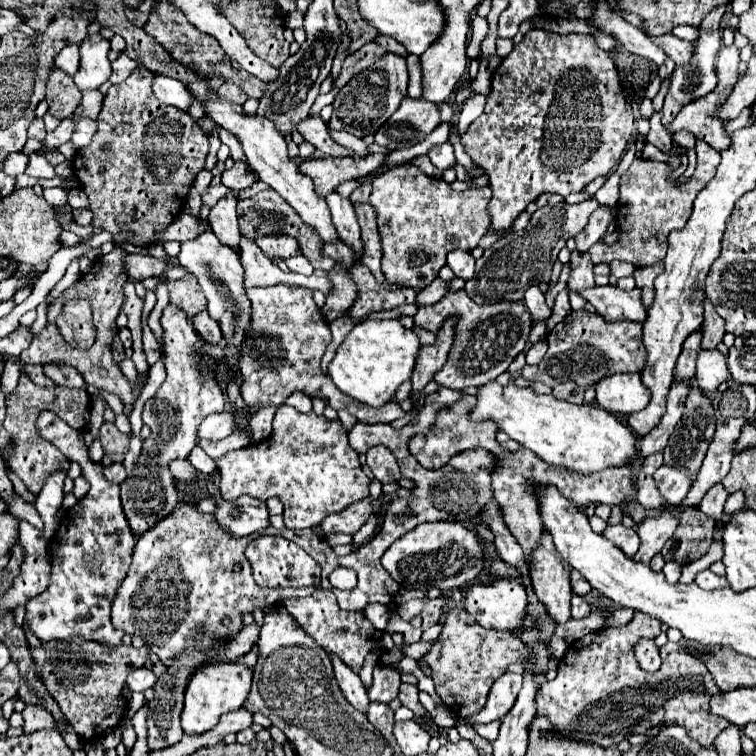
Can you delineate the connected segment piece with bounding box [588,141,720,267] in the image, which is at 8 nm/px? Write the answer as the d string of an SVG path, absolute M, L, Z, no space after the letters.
M696 141L696 155L698 165L692 175L692 179L684 185L674 185L668 179L668 165L650 161L650 159L634 159L628 171L620 177L620 201L616 205L618 209L618 241L614 245L596 243L590 247L592 261L598 263L610 263L614 259L628 261L636 267L646 267L662 261L666 257L666 235L674 229L682 229L692 213L692 203L696 193L700 193L708 181L714 177L716 167L720 163L720 153L706 145L704 141Z

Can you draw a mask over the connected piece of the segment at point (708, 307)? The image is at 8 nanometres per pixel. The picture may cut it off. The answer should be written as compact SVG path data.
M708 297L704 299L704 323L700 327L700 333L702 333L702 349L716 349L716 345L722 341L722 337L726 333L724 321L716 313L716 309L708 301Z

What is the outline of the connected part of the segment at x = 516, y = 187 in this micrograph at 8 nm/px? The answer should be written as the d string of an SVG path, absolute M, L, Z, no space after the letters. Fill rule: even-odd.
M530 29L492 73L492 89L486 97L486 109L462 135L466 153L486 171L492 189L488 205L490 231L510 231L514 219L542 193L558 193L566 197L568 193L582 191L590 181L606 177L610 169L618 165L632 135L634 113L628 109L612 59L606 51L596 47L594 35L558 35Z

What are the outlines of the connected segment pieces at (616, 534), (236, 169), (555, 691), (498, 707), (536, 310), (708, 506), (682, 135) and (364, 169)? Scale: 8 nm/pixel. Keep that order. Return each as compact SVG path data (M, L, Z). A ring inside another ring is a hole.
M608 525L604 529L604 537L610 539L616 547L620 547L628 557L634 557L634 553L638 551L638 545L640 545L638 533L624 525Z
M236 161L232 169L228 169L228 171L222 173L222 185L230 187L230 189L236 189L236 191L248 189L248 187L252 187L256 181L258 181L256 175L248 169L248 165L246 165L244 161Z
M636 613L634 619L620 629L610 627L610 629L594 631L594 633L574 641L558 663L558 677L550 683L540 685L540 689L536 693L538 715L546 715L552 721L552 725L558 729L558 733L562 733L562 735L572 737L576 741L596 743L602 747L618 745L628 735L646 733L654 725L682 725L682 727L686 727L690 737L694 737L700 745L712 745L714 737L718 737L718 733L722 729L726 729L726 725L730 725L730 723L718 715L710 715L706 709L710 697L720 691L718 685L714 683L714 679L710 677L708 669L700 663L698 671L694 671L694 667L692 667L692 671L686 671L686 667L678 665L678 659L668 659L668 665L666 665L664 647L662 647L662 669L658 673L648 675L636 663L636 657L634 657L636 641L642 637L656 639L660 635L660 625L662 623L658 623L654 617ZM692 675L700 677L700 683L696 687L690 685Z
M504 673L502 677L498 677L498 681L494 681L482 713L474 713L474 717L464 717L464 719L458 717L458 723L476 727L480 723L492 723L502 719L512 709L520 687L522 687L522 675Z
M532 285L530 289L526 289L524 303L532 313L532 321L540 321L540 319L548 319L550 317L550 309L548 309L548 305L544 301L544 293L540 291L540 287Z
M718 483L718 485L714 485L714 487L706 493L706 497L702 499L698 509L700 509L702 513L706 513L708 517L712 517L712 519L716 521L716 525L718 525L718 523L722 523L724 503L726 503L727 498L728 491Z
M678 131L672 134L672 139L680 146L694 148L696 137L690 131Z
M372 153L368 157L344 157L344 159L334 159L334 157L314 157L314 159L304 159L298 163L298 171L304 173L314 181L314 187L322 197L332 193L340 183L350 181L350 179L364 179L370 173L374 173L386 155Z

